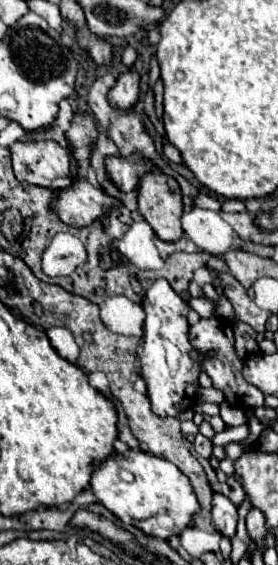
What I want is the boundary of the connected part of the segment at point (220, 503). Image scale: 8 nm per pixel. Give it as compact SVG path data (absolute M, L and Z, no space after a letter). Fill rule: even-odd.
M214 495L212 497L212 525L214 529L232 539L236 535L236 523L238 523L238 509L226 499L224 495Z

